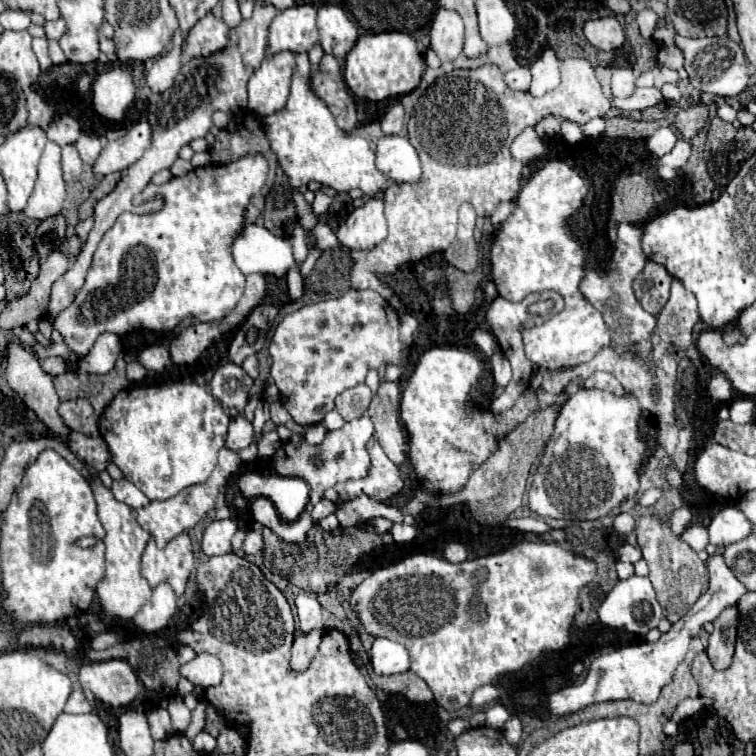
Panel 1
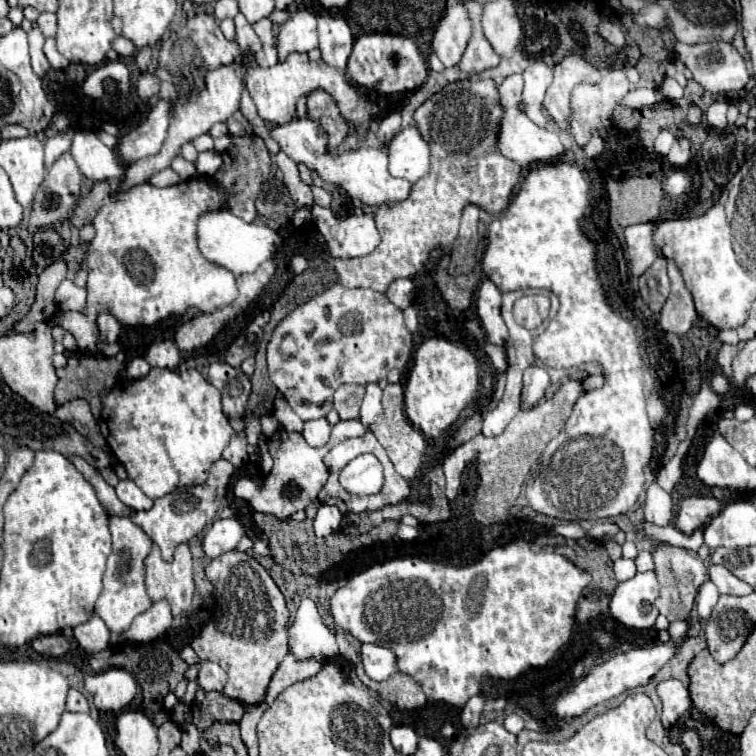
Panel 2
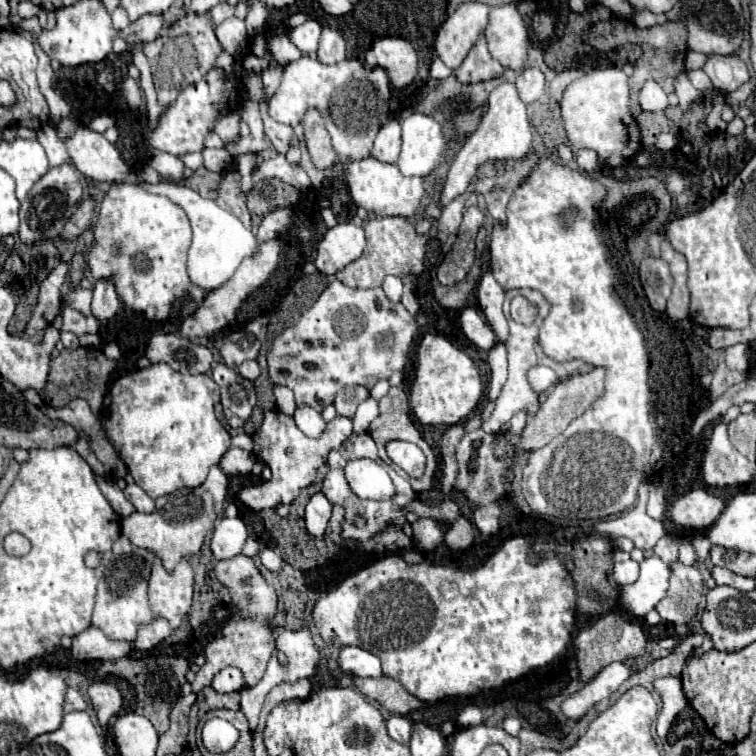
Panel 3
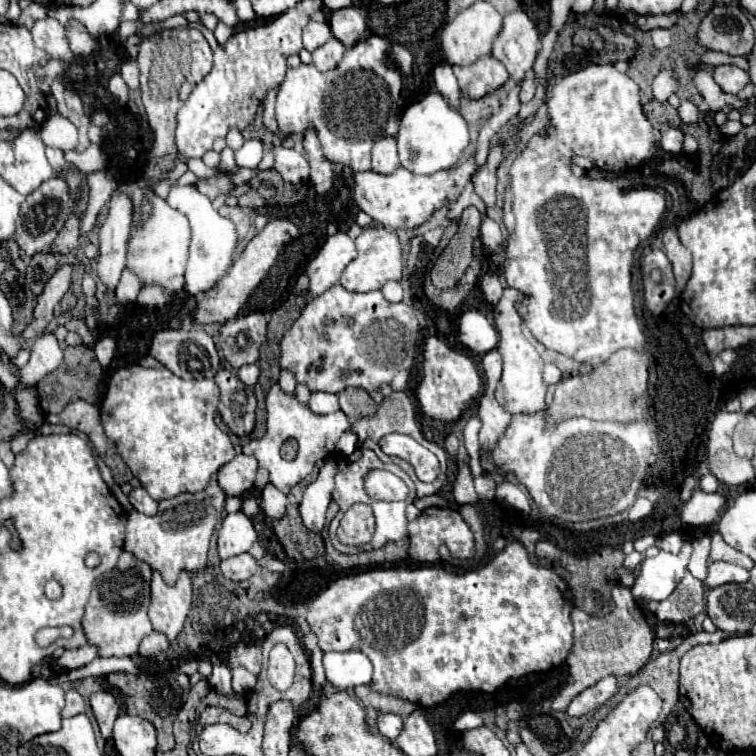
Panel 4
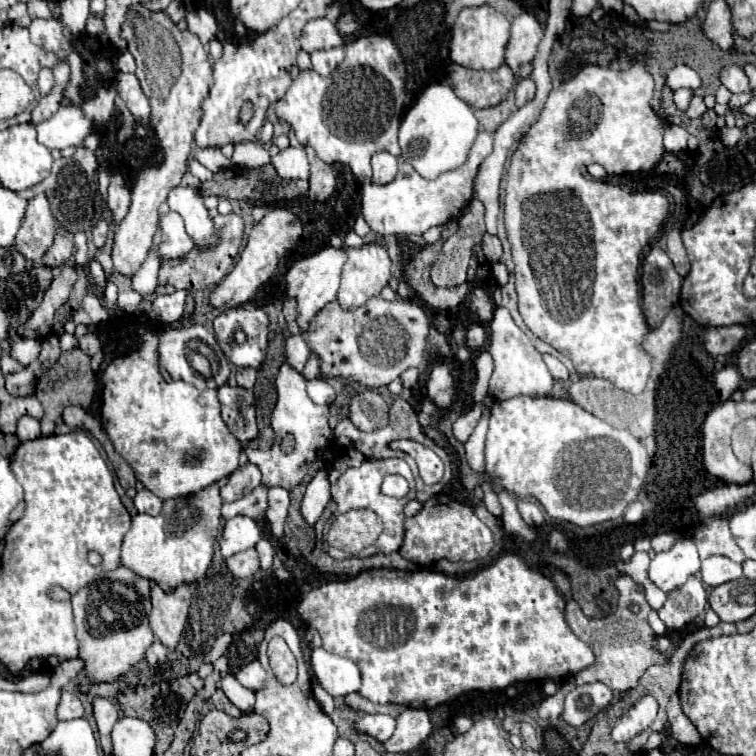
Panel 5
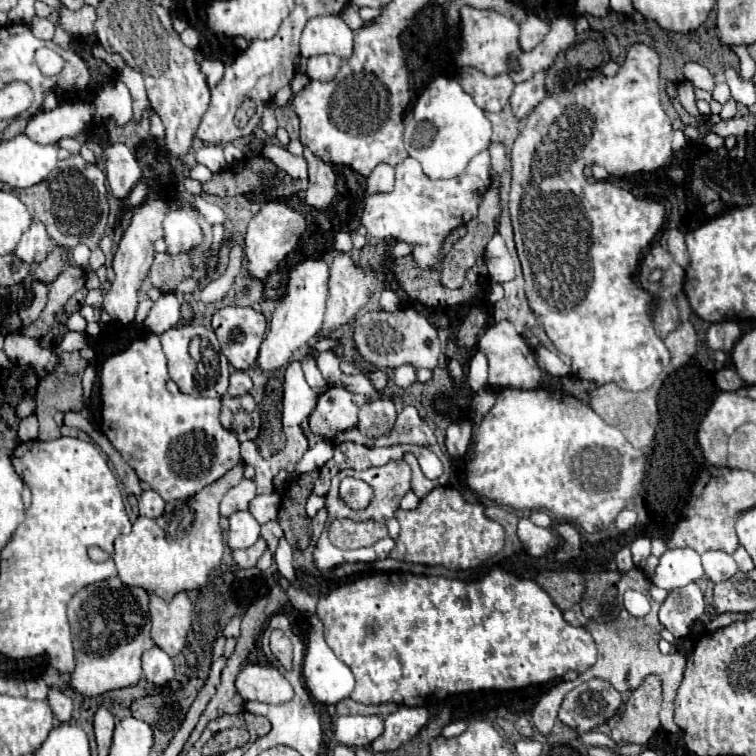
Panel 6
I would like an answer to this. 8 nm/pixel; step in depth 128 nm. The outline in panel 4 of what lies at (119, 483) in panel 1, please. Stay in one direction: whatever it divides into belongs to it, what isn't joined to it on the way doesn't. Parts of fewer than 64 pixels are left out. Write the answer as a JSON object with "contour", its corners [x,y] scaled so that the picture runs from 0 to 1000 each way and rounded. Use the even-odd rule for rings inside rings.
{"contour":[[[177,646],[177,648],[169,653],[169,661],[172,661],[172,667],[175,667],[183,677],[188,677],[188,680],[201,683],[201,680],[206,680],[206,675],[209,675],[209,664],[206,664],[190,646]]]}

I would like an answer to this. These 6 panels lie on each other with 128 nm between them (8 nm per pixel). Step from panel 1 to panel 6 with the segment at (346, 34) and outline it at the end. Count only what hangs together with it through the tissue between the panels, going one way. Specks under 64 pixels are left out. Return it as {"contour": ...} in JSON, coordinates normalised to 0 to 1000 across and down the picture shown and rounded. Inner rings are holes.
{"contour":[[[426,71],[426,74],[413,74],[407,79],[407,101],[415,106],[439,106],[444,95],[450,93],[452,79],[444,71]]]}

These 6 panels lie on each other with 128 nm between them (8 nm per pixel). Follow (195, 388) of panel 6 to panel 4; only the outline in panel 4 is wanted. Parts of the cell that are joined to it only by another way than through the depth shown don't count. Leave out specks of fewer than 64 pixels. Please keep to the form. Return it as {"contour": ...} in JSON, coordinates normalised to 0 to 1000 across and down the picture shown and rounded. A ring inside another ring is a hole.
{"contour":[[[212,437],[204,442],[198,455],[198,471],[204,471],[212,481],[228,489],[233,497],[254,497],[249,489],[238,484],[238,458],[249,450],[251,439],[241,437]]]}

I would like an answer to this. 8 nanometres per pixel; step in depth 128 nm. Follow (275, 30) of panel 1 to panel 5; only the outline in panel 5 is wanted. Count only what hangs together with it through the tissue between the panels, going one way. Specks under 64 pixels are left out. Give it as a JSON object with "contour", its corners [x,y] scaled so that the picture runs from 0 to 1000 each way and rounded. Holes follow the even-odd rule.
{"contour":[[[418,24],[410,26],[402,40],[399,40],[399,66],[415,69],[415,66],[429,66],[429,63],[442,63],[442,61],[455,61],[455,50],[447,45],[447,37],[442,29],[431,24]]]}

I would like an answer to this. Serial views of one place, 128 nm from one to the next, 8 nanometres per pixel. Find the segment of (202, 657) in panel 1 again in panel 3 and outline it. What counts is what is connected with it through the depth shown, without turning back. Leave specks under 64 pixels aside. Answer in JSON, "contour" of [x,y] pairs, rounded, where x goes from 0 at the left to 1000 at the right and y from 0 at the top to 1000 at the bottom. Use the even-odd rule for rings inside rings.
{"contour":[[[296,884],[291,886],[283,897],[280,897],[280,905],[278,905],[286,915],[312,915],[312,913],[320,913],[325,905],[320,899],[320,889],[315,884]]]}

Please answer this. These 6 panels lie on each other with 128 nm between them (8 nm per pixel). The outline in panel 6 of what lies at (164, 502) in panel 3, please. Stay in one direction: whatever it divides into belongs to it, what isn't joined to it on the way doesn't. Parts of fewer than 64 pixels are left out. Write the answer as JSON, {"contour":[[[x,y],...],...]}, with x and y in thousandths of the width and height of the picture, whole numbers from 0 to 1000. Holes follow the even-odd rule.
{"contour":[[[315,614],[291,635],[270,643],[249,661],[220,664],[220,677],[212,685],[183,683],[175,693],[175,704],[156,709],[151,717],[151,743],[159,767],[169,775],[185,775],[206,783],[217,794],[228,794],[230,786],[243,780],[267,778],[275,759],[294,741],[294,698],[288,667],[296,651],[320,635],[320,616]]]}

